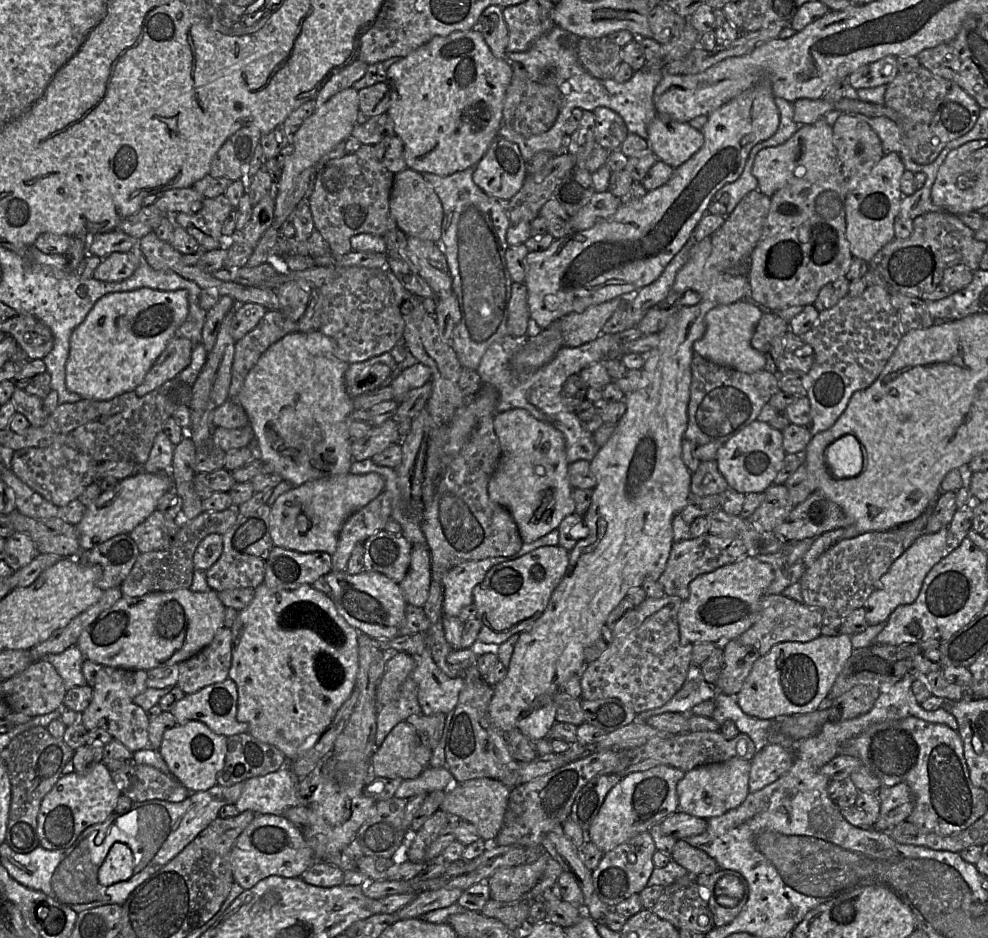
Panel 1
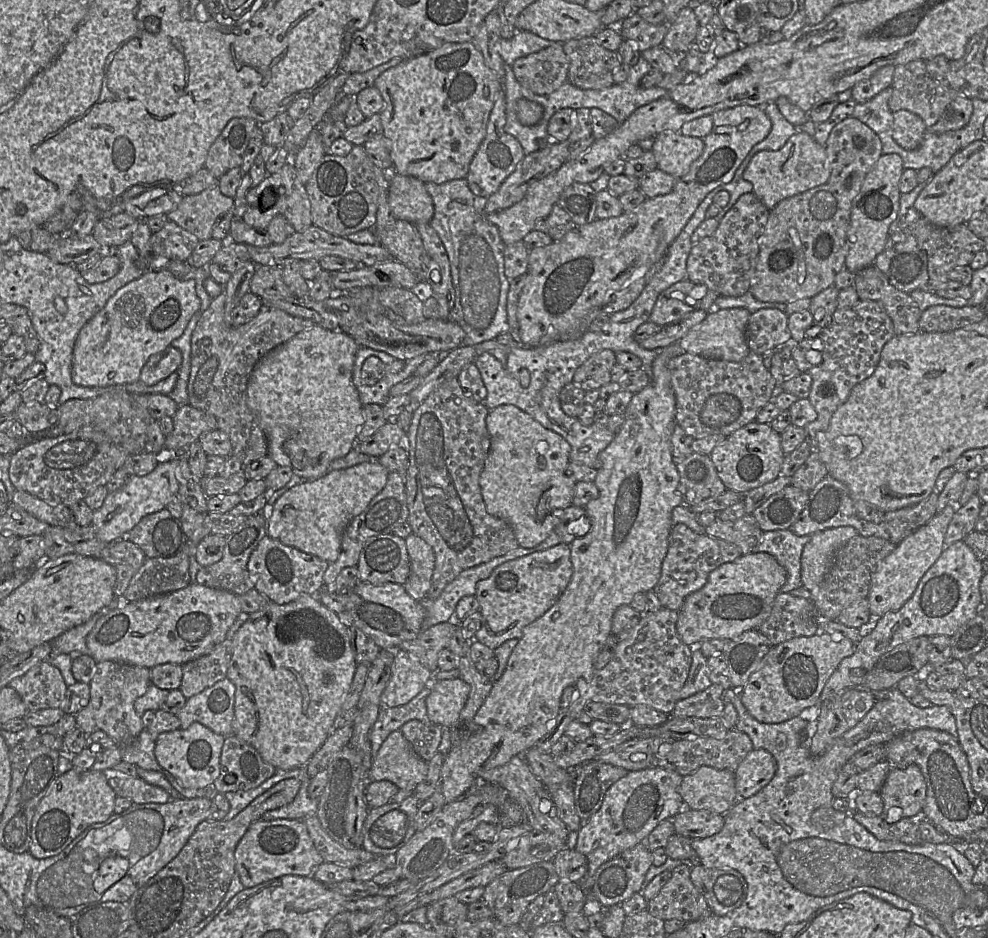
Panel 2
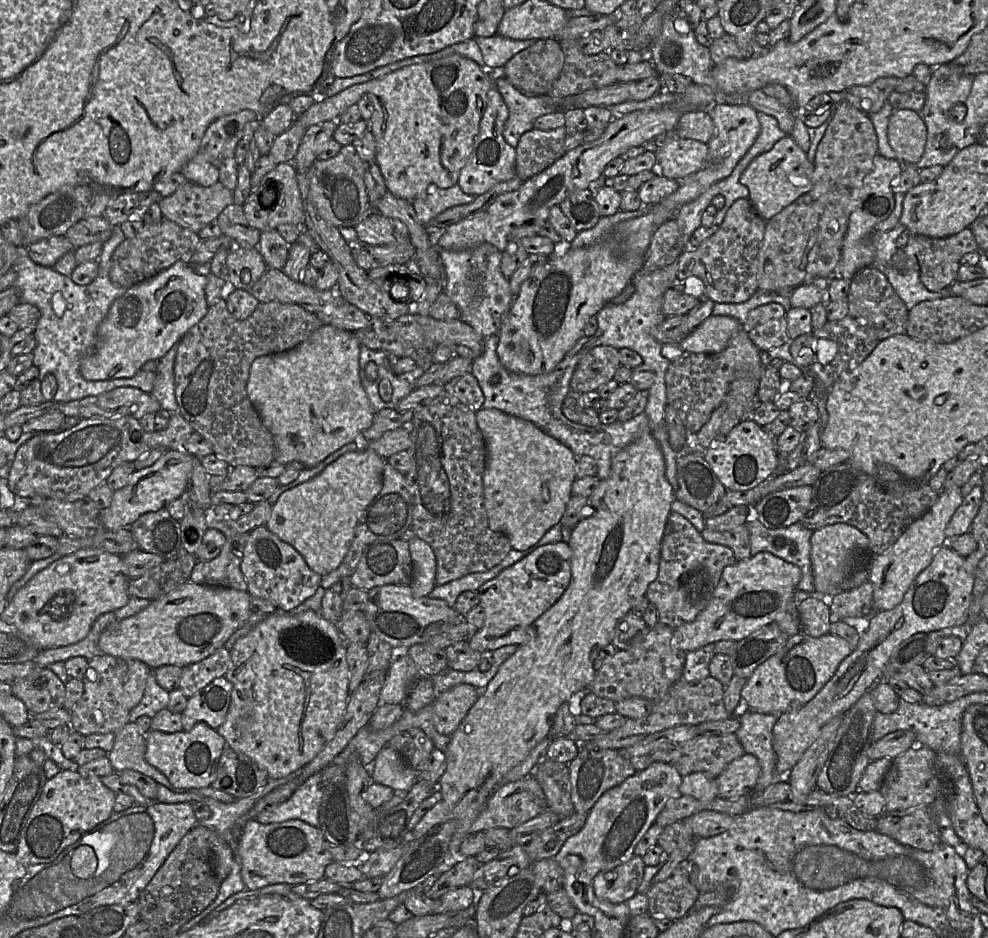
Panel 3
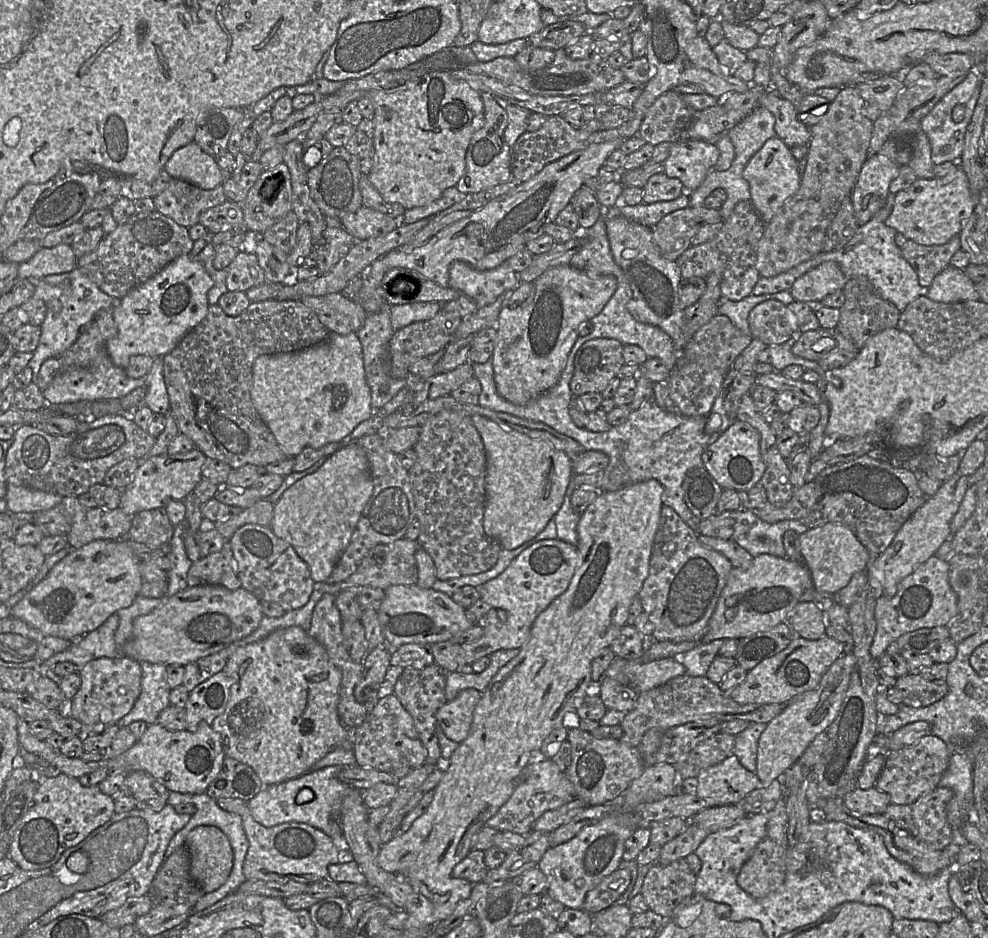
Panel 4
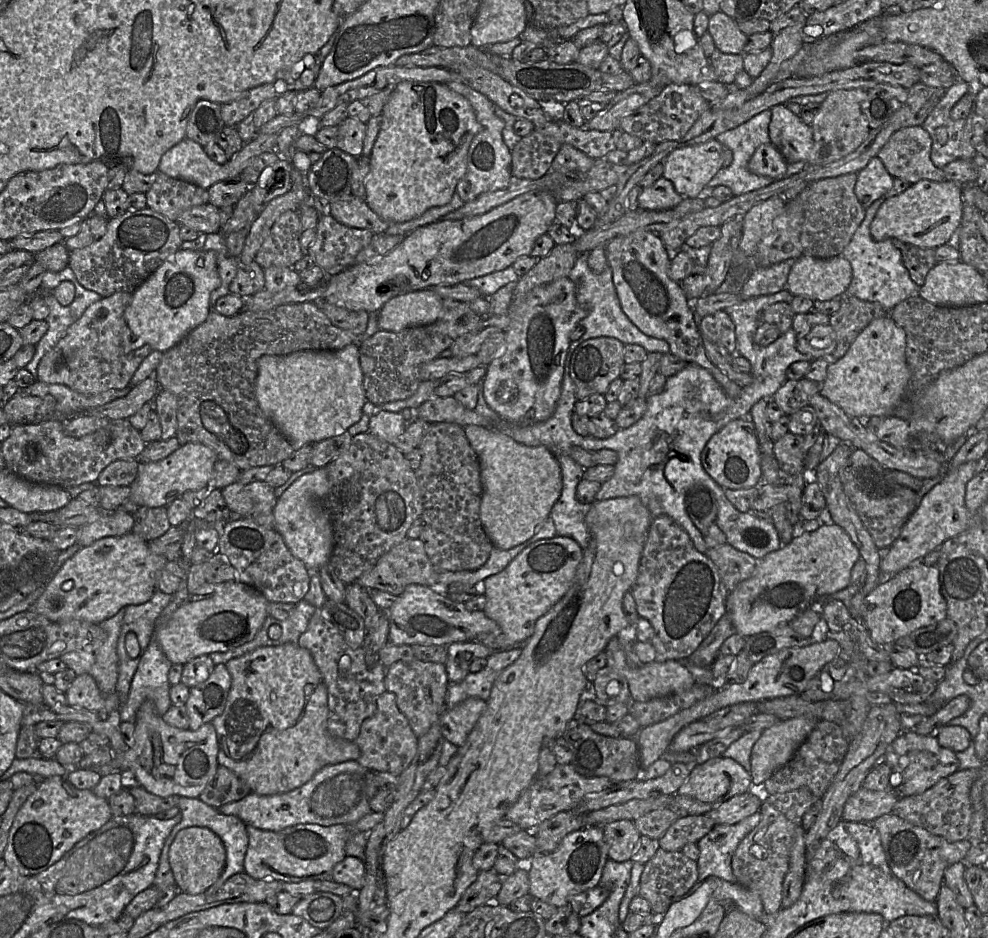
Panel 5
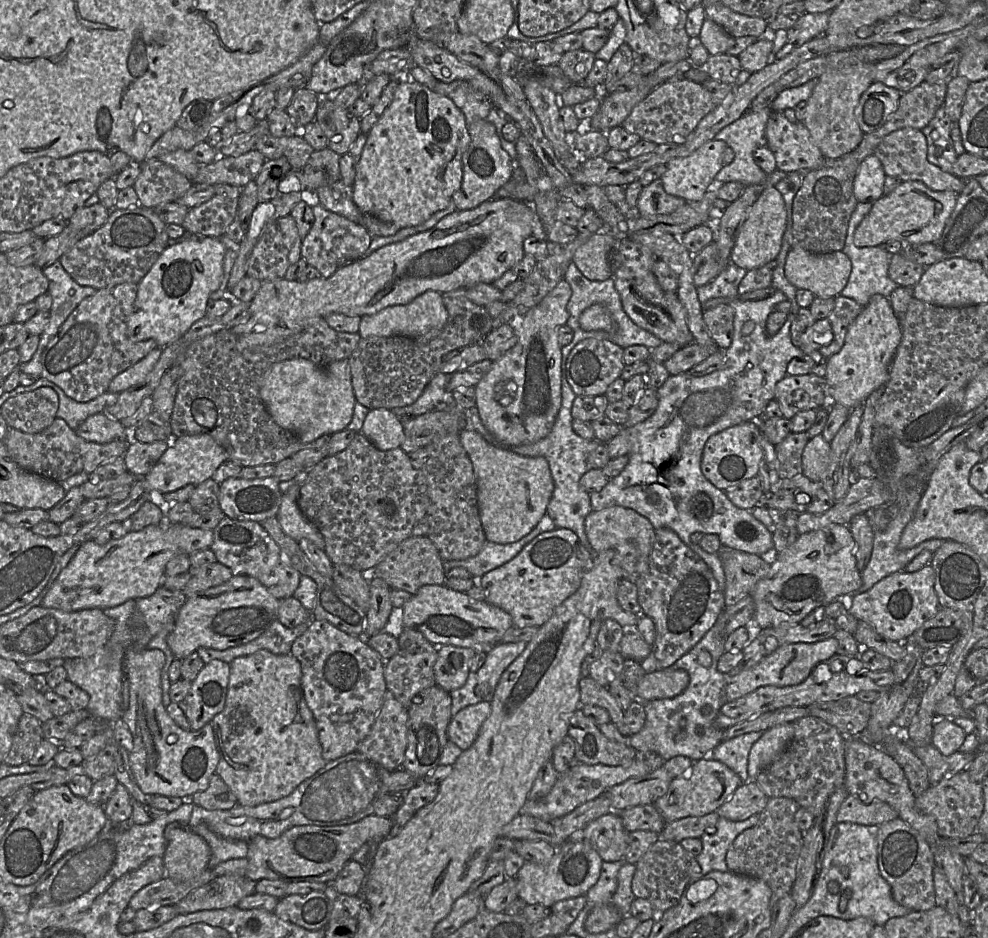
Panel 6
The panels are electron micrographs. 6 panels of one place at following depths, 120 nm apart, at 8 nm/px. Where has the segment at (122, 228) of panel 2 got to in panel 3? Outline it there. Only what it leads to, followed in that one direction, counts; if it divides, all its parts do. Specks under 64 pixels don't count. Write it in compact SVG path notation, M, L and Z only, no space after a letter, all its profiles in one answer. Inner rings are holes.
M102 215L84 217L71 226L65 236L78 248L93 242L105 243L112 236L114 227Z

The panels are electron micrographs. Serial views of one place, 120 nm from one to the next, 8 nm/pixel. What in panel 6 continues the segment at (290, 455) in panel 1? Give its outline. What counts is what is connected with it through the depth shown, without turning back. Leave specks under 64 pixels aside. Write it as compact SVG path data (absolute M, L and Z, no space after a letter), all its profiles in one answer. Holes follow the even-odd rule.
M304 358L275 363L264 374L260 396L272 419L281 428L297 436L303 444L308 444L323 435L332 435L346 429L352 419L356 403L348 359L334 361L326 367L319 367Z

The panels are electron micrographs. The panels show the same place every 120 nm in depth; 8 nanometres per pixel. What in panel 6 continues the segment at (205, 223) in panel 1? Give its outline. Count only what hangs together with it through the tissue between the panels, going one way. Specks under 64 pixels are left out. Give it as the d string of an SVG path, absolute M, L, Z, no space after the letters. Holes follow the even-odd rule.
M159 159L145 160L139 165L140 174L133 187L143 207L177 202L193 185L187 177Z

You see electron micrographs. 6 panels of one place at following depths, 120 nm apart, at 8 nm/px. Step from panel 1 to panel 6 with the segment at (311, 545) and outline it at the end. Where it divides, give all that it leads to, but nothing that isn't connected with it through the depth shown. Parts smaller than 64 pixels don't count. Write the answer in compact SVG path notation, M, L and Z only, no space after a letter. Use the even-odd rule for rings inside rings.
M292 485L285 493L283 493L280 508L278 510L276 518L281 525L284 533L295 541L299 542L301 539L307 539L318 548L325 550L325 541L323 536L321 535L319 530L305 518L298 506L300 488L301 485Z

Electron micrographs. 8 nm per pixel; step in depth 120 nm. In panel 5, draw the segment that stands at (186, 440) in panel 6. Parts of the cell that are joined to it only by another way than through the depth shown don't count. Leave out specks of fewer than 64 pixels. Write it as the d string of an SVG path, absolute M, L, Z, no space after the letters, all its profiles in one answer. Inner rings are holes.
M187 443L166 458L146 464L139 464L138 475L130 485L129 500L138 507L167 507L187 491L199 490L210 485L217 454L200 443Z

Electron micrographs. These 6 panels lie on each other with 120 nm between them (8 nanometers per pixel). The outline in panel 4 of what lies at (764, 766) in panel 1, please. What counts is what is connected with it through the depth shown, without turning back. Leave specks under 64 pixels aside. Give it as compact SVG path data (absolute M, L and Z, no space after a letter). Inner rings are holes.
M735 755L701 771L692 781L692 791L710 806L736 805L763 785L756 773L744 768Z

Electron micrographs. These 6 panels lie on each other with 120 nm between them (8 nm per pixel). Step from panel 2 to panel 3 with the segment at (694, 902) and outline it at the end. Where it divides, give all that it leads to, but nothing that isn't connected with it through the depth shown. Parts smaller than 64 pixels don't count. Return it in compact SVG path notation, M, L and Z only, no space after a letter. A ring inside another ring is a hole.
M682 861L666 880L652 883L646 891L648 914L671 921L684 917L695 904L699 890L690 882L692 863Z

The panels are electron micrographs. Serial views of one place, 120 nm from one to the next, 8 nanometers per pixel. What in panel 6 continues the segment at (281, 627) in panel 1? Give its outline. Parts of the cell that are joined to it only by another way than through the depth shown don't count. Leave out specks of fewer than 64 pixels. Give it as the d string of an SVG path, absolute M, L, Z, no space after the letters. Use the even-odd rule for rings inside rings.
M259 650L230 663L225 706L210 724L219 753L215 774L235 795L237 805L257 806L284 798L327 763L322 756L313 713L304 699L301 676L300 662L291 653L276 655L268 650Z

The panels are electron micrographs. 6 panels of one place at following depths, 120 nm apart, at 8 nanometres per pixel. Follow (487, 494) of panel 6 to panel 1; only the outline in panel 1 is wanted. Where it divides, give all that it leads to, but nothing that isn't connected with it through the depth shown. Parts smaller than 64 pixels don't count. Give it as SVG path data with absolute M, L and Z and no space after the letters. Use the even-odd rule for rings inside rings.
M521 408L494 414L493 424L501 456L488 483L488 495L510 512L523 543L529 544L558 529L564 518L575 513L565 438L552 425L537 420Z

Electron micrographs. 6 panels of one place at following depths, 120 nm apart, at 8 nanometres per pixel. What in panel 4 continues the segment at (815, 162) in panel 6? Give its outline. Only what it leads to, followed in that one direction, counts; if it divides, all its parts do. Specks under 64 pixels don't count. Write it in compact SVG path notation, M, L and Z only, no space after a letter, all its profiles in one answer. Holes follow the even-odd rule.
M772 87L762 94L758 106L768 109L774 115L776 135L789 148L809 144L810 128L799 120L797 108L790 101L780 97Z

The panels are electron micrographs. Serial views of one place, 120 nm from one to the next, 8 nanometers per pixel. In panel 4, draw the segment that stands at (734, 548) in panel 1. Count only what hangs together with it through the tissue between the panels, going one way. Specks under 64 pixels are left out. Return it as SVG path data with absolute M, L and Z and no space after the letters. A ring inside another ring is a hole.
M663 505L649 575L638 594L644 613L655 625L653 641L699 642L726 585L733 567L731 562L721 553L704 546L698 536L675 510Z

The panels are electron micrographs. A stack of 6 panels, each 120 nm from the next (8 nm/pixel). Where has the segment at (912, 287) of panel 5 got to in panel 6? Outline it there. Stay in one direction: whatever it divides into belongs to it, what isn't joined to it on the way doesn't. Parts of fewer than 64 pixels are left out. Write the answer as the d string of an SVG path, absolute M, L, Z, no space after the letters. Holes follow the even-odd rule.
M857 203L848 224L846 242L842 250L851 261L852 270L848 282L840 295L855 300L863 307L868 304L873 295L880 294L888 297L894 289L899 287L899 285L888 276L888 268L893 254L886 251L882 245L860 248L854 244L854 232L863 218L870 212L872 204L873 203Z

